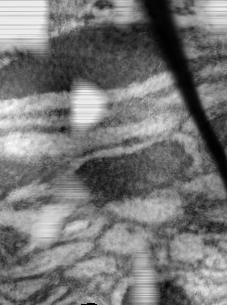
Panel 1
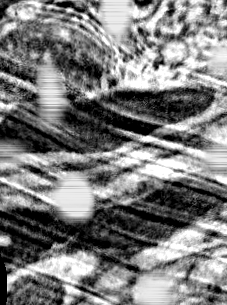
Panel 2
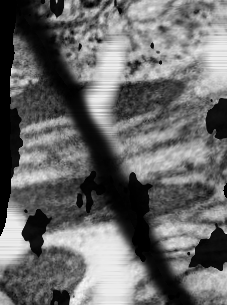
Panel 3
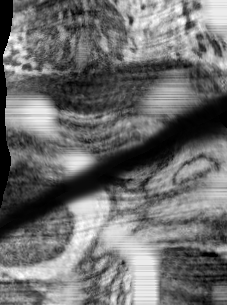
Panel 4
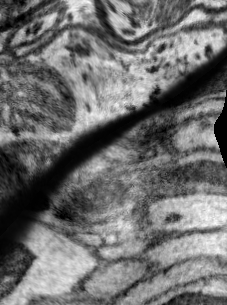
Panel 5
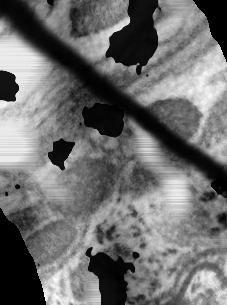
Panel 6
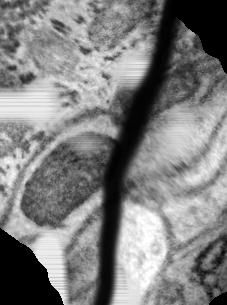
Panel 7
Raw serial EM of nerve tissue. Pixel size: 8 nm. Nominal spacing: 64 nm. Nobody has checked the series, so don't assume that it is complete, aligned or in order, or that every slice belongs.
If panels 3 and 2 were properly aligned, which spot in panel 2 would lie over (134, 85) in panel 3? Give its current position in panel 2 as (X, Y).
(178, 91)

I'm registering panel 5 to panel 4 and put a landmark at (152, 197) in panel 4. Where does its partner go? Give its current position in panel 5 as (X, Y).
(133, 249)

